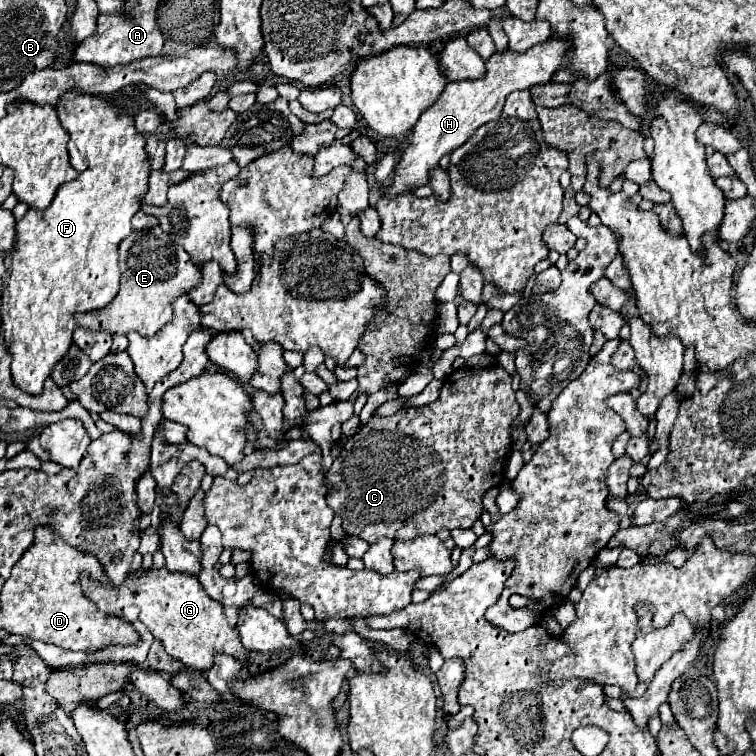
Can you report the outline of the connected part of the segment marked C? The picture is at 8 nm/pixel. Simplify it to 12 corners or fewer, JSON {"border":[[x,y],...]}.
{"border":[[502,366],[372,416],[326,472],[368,544],[472,528],[520,414]]}

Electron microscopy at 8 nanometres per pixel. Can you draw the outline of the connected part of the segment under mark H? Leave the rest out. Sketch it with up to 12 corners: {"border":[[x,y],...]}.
{"border":[[568,40],[496,52],[482,78],[450,82],[416,122],[388,194],[428,184],[428,170],[510,92],[550,82]]}

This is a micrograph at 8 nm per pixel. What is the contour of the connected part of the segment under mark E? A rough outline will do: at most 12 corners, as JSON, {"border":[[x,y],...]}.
{"border":[[160,226],[120,244],[120,292],[78,326],[154,336],[200,268]]}

